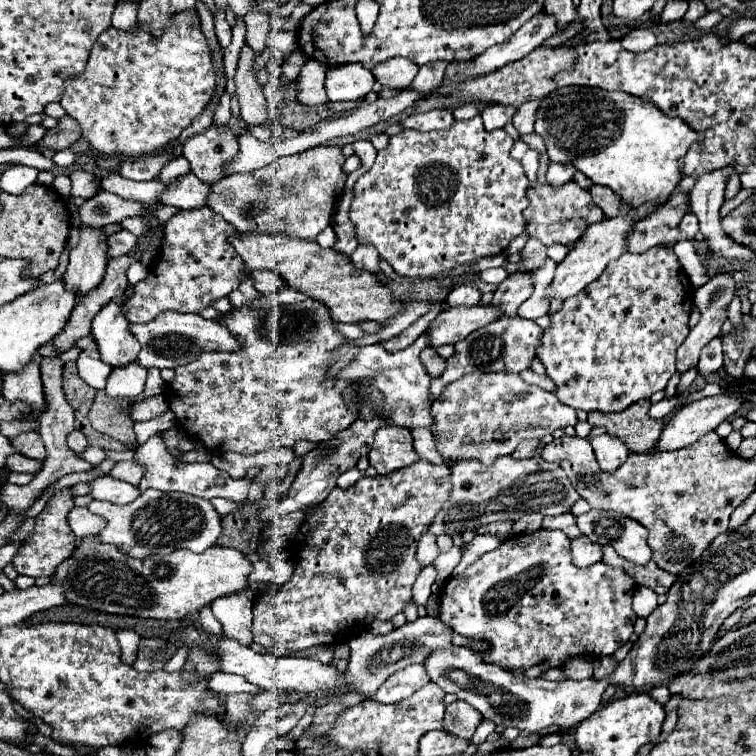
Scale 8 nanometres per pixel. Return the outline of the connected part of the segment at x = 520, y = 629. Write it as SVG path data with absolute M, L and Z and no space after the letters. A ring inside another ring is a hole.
M542 528L504 540L496 550L482 554L468 566L460 584L446 584L442 590L440 616L442 622L460 636L490 644L490 648L482 652L486 664L496 664L512 672L522 672L536 664L544 664L544 668L550 670L562 668L566 660L574 656L610 656L626 644L636 622L636 612L632 610L634 590L634 578L622 568L612 568L604 562L592 564L590 568L574 566L570 538L560 530Z

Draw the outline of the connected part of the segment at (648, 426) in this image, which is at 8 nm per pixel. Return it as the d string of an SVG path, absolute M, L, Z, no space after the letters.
M638 400L620 414L600 414L590 412L588 422L592 426L606 426L606 432L626 440L632 452L648 452L660 438L664 428L662 420L652 420L648 416L650 400Z

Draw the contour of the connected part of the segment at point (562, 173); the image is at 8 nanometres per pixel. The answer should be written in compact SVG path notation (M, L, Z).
M550 162L550 164L548 164L548 174L546 174L546 178L548 178L548 182L550 182L554 188L558 188L558 186L570 182L574 172L576 172L576 168L574 168L570 162L566 162L566 164Z

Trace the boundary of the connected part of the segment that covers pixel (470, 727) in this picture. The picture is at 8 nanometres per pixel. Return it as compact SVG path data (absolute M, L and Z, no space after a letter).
M458 700L446 708L442 730L448 734L454 734L458 738L472 740L480 722L482 722L482 714L476 708L472 708L470 704Z

